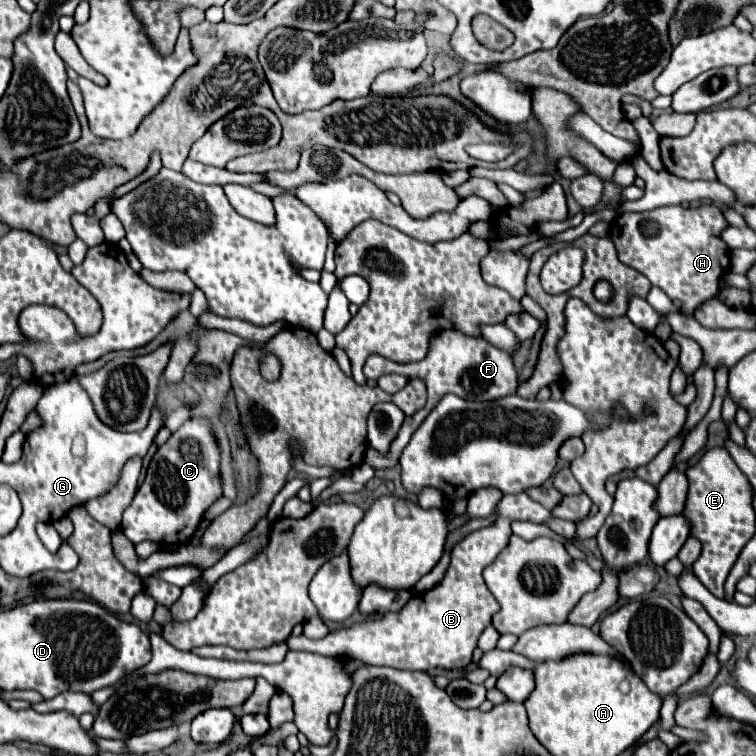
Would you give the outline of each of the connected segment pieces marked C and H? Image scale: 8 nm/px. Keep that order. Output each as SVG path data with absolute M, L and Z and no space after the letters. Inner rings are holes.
M192 418L182 424L154 454L146 478L122 518L122 532L130 542L156 542L162 546L188 544L202 522L206 508L222 496L220 454L206 420Z
M662 206L652 212L624 212L612 222L610 238L616 246L620 262L632 266L640 274L644 274L652 286L664 290L672 300L682 302L684 312L692 312L700 302L712 298L718 292L718 280L730 268L730 256L726 244L720 240L720 232L728 226L726 218L718 210L718 206L698 206L698 208L682 208L682 206Z

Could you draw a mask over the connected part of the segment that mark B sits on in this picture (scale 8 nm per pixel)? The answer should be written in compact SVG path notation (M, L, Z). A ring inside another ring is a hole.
M522 492L520 494L504 494L502 500L498 502L494 514L496 514L496 522L492 526L486 526L486 528L480 528L480 530L468 534L452 550L450 566L448 566L442 582L438 586L434 586L432 590L414 594L410 598L410 602L400 612L388 612L380 620L366 620L362 624L354 624L352 628L330 632L322 640L310 640L306 636L290 636L286 640L288 648L290 650L306 650L306 652L322 654L322 656L348 656L348 658L354 658L354 660L362 660L364 664L392 666L392 668L398 668L398 670L422 670L424 672L424 670L430 670L430 668L448 668L448 670L466 668L472 662L472 652L476 648L476 640L478 640L480 632L490 624L492 614L500 608L496 598L492 596L492 592L488 590L488 586L484 582L484 576L482 576L484 568L490 566L496 560L496 556L500 554L500 550L508 544L508 538L512 536L510 524L514 520L546 522L550 518L550 510L546 510L538 502L530 500Z

